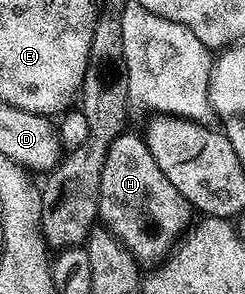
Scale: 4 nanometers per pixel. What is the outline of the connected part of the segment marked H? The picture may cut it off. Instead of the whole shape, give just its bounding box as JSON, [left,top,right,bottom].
[97,134,195,266]

